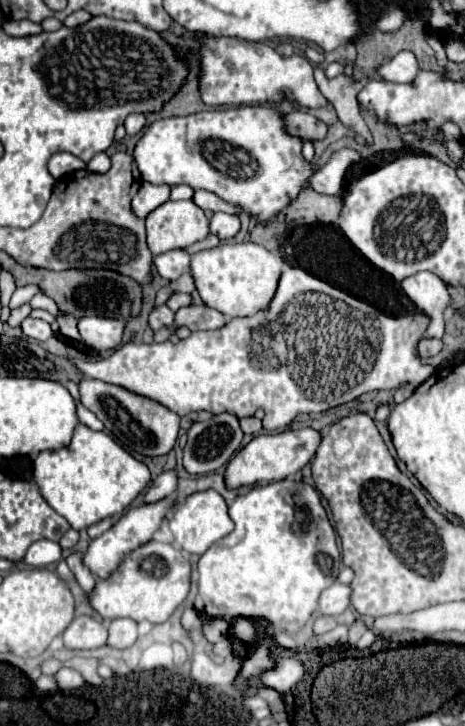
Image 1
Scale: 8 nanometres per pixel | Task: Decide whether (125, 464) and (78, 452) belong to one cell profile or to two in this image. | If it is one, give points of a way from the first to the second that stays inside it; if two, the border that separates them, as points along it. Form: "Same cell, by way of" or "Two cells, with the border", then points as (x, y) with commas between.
Same cell, by way of (110, 450)

